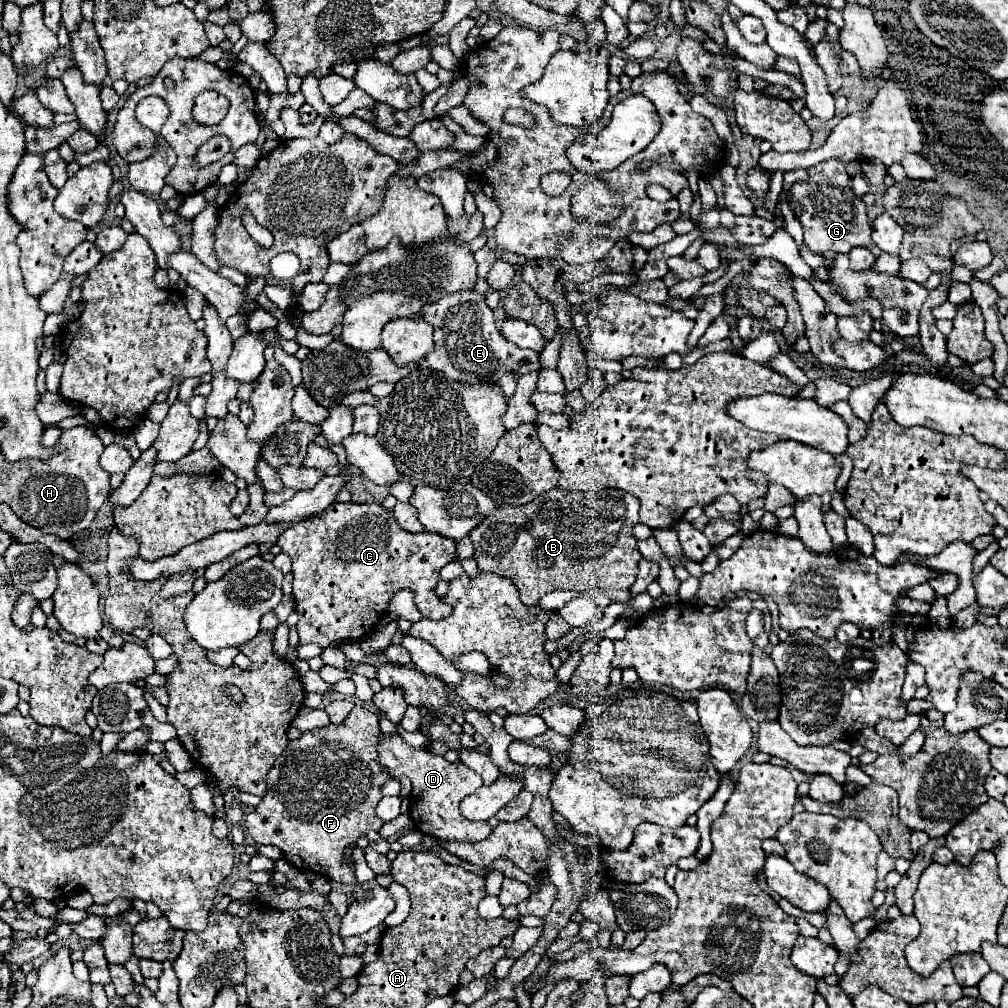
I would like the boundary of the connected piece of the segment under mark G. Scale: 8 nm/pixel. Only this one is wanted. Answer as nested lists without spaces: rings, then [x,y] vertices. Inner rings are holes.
[[[837,158],[823,160],[817,166],[811,166],[807,174],[823,174],[823,184],[815,182],[813,176],[809,176],[807,182],[795,182],[787,192],[787,202],[801,204],[801,210],[795,212],[795,216],[803,226],[807,248],[815,254],[823,254],[849,252],[855,246],[867,246],[879,256],[881,250],[877,250],[871,240],[871,220],[867,216],[867,206],[849,188],[849,174],[845,170],[845,164],[837,162]]]

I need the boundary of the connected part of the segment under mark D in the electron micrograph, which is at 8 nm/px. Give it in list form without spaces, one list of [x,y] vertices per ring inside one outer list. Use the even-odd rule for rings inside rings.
[[[381,734],[379,762],[391,772],[393,778],[407,776],[413,784],[411,792],[411,820],[417,830],[439,838],[443,842],[479,842],[491,834],[487,824],[471,824],[459,814],[459,802],[483,786],[481,776],[475,770],[459,762],[447,762],[443,756],[435,756],[429,750],[415,750],[399,734]]]

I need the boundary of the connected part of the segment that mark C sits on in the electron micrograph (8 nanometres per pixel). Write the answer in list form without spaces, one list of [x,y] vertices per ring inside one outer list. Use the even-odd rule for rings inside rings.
[[[333,502],[333,506],[329,506],[329,510],[325,510],[321,516],[297,522],[287,528],[279,536],[279,546],[291,556],[293,562],[293,598],[295,610],[299,614],[297,632],[301,644],[315,642],[321,648],[329,648],[337,640],[363,640],[369,630],[373,630],[379,616],[387,612],[393,594],[399,590],[409,590],[413,594],[413,602],[423,618],[441,620],[451,614],[451,606],[435,594],[435,584],[439,582],[439,570],[455,560],[457,542],[453,542],[453,538],[441,538],[441,534],[427,534],[425,530],[409,534],[397,526],[393,510],[387,510],[381,504]]]

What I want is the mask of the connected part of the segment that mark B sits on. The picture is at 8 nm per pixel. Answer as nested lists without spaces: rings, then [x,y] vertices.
[[[549,490],[525,506],[501,506],[489,514],[469,538],[475,548],[475,562],[483,572],[501,574],[513,580],[521,594],[521,602],[527,606],[539,604],[539,600],[553,590],[591,590],[601,588],[609,592],[612,602],[630,600],[629,586],[639,574],[641,552],[633,536],[633,526],[639,522],[639,502],[633,494],[623,490],[599,490],[599,492],[565,492]]]

